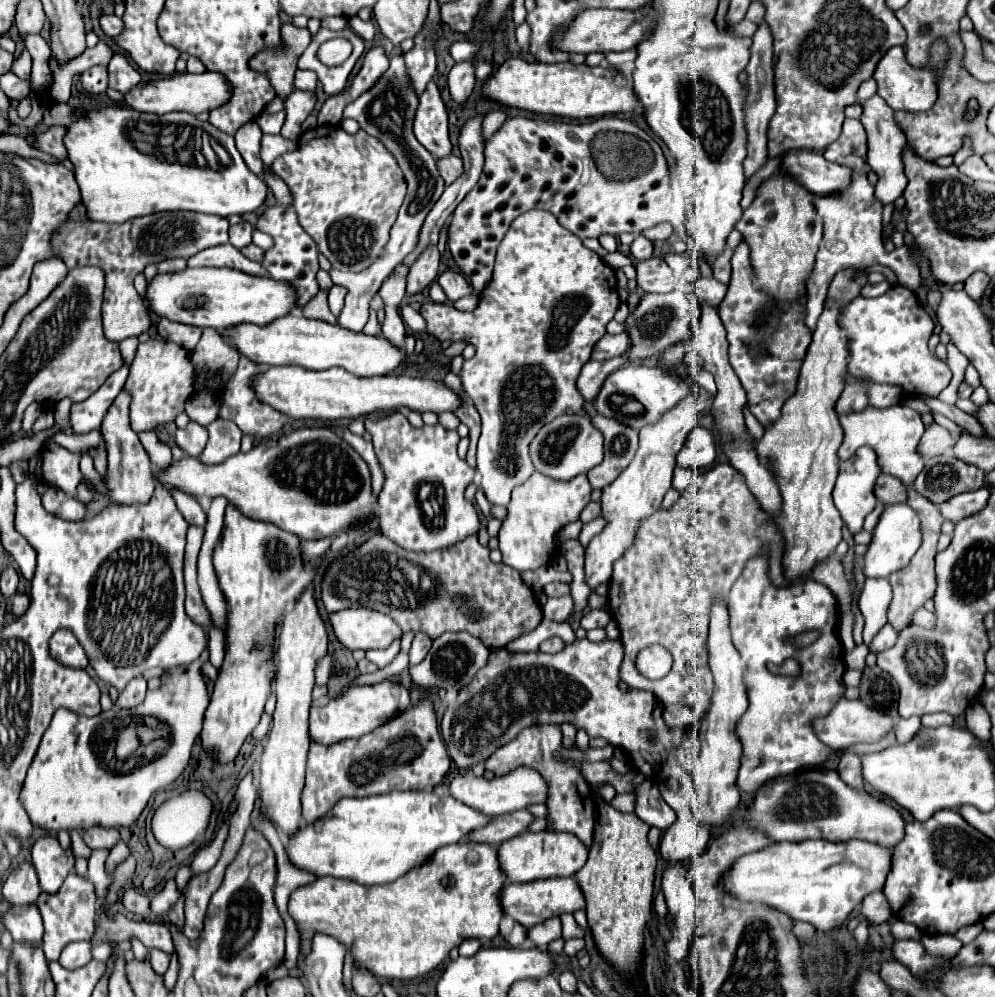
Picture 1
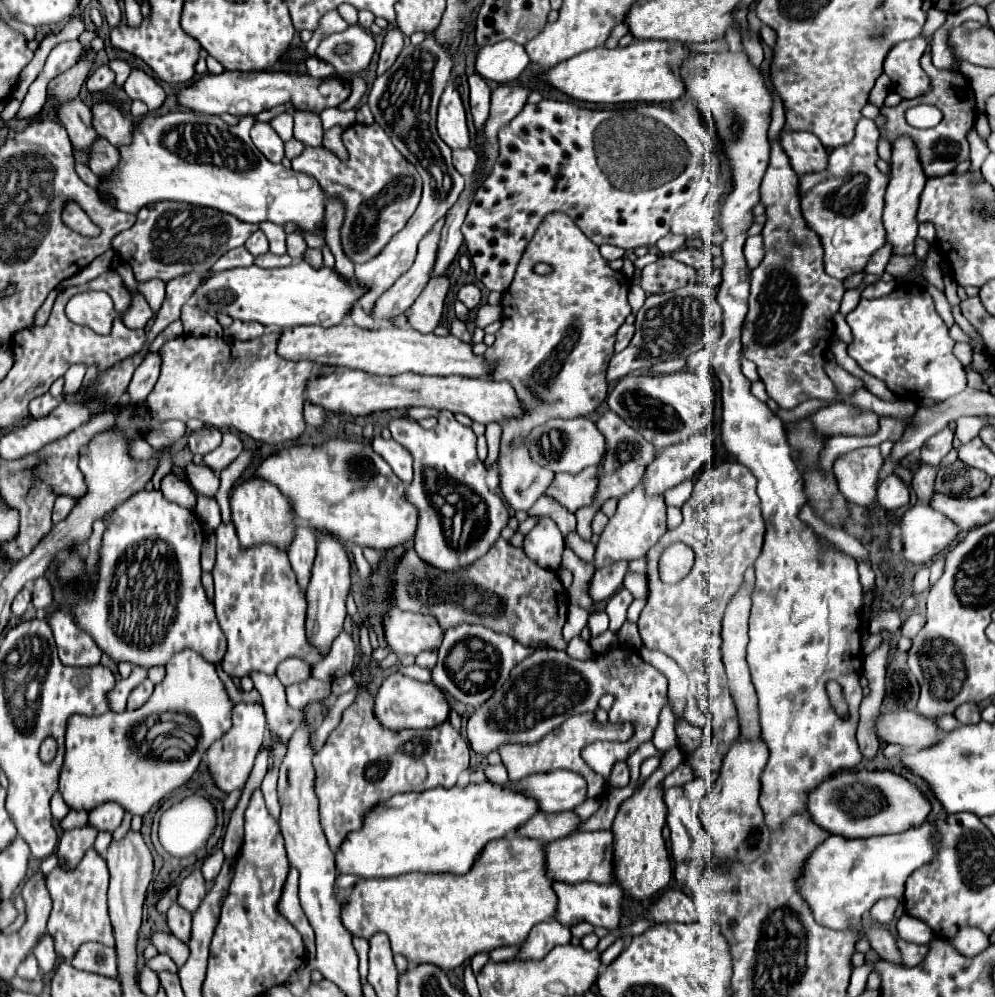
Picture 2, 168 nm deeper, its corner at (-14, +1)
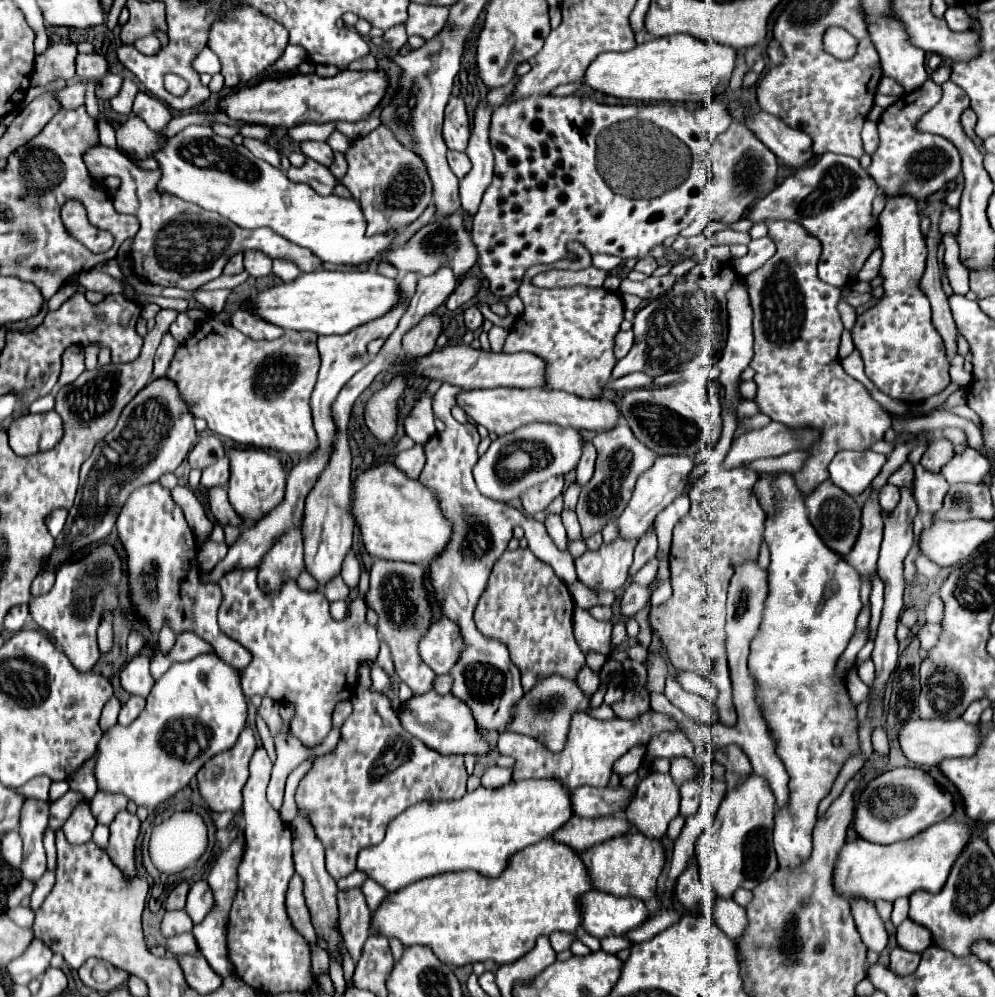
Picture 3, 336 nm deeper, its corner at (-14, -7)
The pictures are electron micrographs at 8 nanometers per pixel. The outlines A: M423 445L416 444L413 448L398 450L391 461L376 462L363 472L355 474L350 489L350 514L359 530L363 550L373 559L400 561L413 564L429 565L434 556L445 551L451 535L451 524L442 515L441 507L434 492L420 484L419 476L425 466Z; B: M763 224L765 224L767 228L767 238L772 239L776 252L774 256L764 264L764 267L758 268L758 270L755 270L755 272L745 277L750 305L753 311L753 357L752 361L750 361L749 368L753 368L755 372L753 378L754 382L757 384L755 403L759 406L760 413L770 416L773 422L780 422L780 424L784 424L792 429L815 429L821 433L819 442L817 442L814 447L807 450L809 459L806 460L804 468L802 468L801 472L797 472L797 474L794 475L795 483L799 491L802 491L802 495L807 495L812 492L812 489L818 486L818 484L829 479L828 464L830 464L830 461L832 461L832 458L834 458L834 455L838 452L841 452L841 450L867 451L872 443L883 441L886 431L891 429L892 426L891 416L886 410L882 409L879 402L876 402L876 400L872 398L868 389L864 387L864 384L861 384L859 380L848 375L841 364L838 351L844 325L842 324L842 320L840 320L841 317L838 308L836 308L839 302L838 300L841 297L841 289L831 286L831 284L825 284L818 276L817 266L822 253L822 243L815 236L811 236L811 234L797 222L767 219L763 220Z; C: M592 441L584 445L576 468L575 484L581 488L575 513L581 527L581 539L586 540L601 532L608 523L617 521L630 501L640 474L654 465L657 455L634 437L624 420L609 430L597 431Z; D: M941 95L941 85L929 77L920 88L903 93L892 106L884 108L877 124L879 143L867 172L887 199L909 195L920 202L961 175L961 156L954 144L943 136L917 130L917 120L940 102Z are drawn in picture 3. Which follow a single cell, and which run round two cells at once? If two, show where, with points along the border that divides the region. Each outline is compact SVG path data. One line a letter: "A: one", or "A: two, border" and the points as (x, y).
A: two, border (391, 460), (407, 476), (418, 480)
B: one
C: two, border (591, 442), (596, 453), (594, 469), (591, 478), (581, 489)
D: one

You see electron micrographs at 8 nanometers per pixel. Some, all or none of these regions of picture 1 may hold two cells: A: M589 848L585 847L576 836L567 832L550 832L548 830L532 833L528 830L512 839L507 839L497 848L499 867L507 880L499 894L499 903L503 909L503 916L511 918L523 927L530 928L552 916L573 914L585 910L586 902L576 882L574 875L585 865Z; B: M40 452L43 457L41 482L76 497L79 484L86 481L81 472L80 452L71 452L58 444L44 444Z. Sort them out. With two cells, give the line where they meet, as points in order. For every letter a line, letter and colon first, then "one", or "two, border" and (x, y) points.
A: two, border (573, 876), (553, 876), (525, 882), (506, 881)
B: one

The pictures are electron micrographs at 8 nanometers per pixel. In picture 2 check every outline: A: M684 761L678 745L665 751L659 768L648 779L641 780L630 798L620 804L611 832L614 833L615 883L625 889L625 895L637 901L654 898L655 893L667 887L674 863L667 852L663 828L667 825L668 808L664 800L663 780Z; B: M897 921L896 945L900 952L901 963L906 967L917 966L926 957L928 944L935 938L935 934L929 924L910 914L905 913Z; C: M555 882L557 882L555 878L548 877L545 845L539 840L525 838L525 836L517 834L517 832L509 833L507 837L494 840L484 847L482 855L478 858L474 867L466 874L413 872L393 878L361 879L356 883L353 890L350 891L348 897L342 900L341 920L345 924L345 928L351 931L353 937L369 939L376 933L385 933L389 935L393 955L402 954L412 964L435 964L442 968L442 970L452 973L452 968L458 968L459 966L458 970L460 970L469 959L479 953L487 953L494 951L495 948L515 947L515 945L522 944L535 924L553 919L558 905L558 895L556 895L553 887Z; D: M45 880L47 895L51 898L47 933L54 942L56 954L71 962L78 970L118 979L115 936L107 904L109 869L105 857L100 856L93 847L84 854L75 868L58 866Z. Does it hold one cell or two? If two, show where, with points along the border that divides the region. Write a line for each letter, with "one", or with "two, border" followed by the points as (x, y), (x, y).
A: one
B: two, border (897, 938), (912, 941), (927, 945)
C: one
D: two, border (114, 948), (97, 941), (85, 941), (75, 951), (70, 961)

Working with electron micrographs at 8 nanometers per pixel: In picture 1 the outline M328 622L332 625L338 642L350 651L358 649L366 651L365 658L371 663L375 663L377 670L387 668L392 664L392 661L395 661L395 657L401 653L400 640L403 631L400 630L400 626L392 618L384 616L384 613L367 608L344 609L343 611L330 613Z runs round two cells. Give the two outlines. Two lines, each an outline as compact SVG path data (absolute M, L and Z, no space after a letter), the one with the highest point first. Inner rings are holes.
M367 608L335 611L328 622L337 641L350 651L384 649L403 634L392 618Z
M401 637L394 639L390 646L384 649L368 650L365 658L371 663L375 663L377 670L387 668L387 666L392 664L392 661L395 661L395 657L401 653L400 640Z

